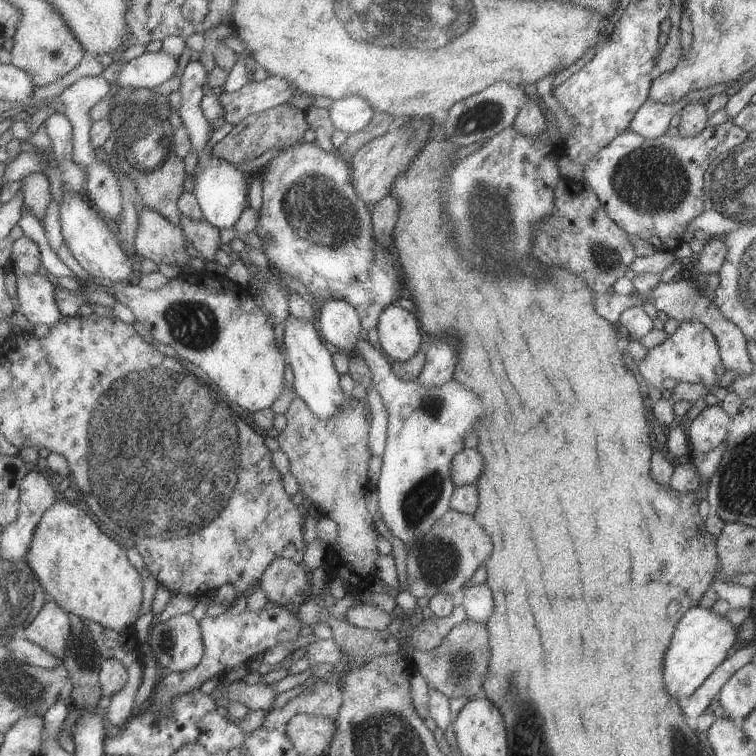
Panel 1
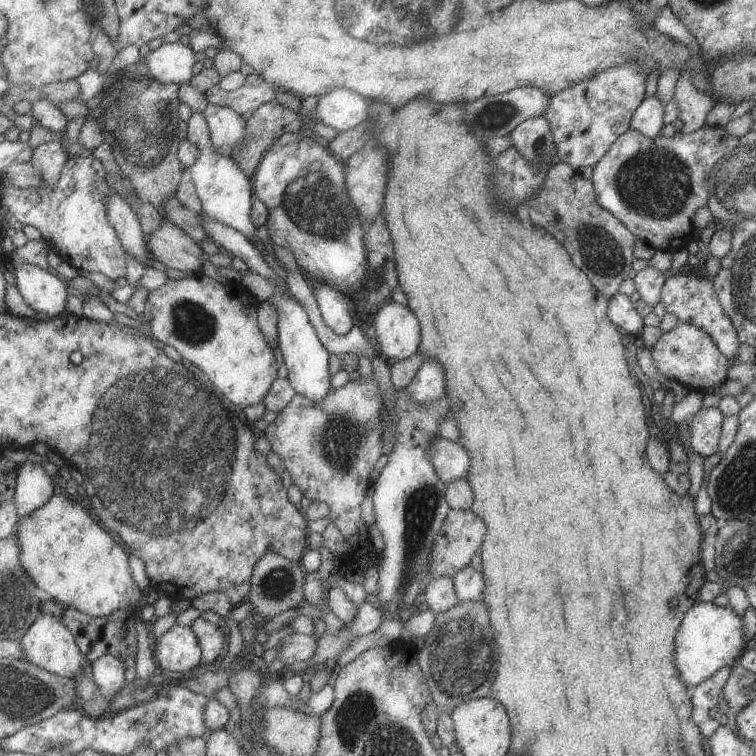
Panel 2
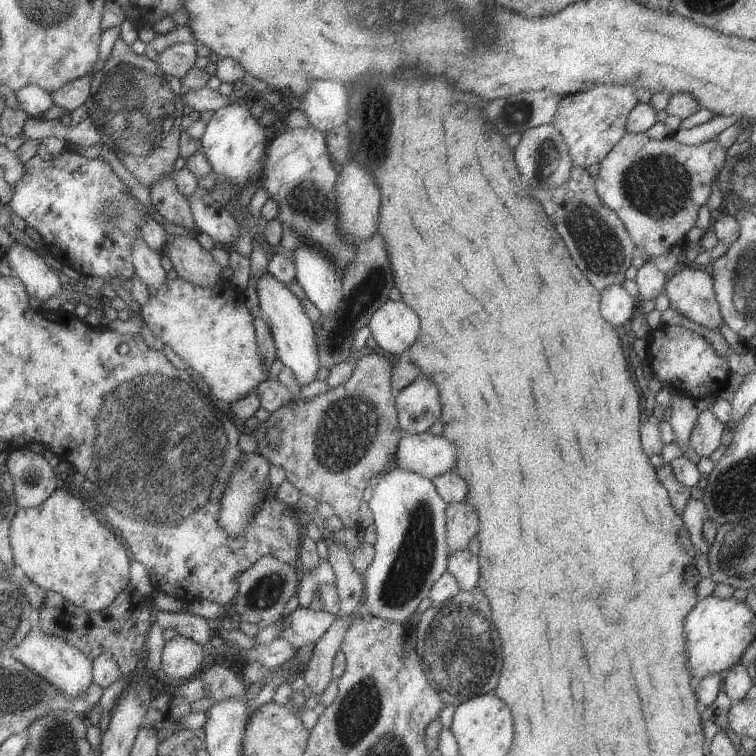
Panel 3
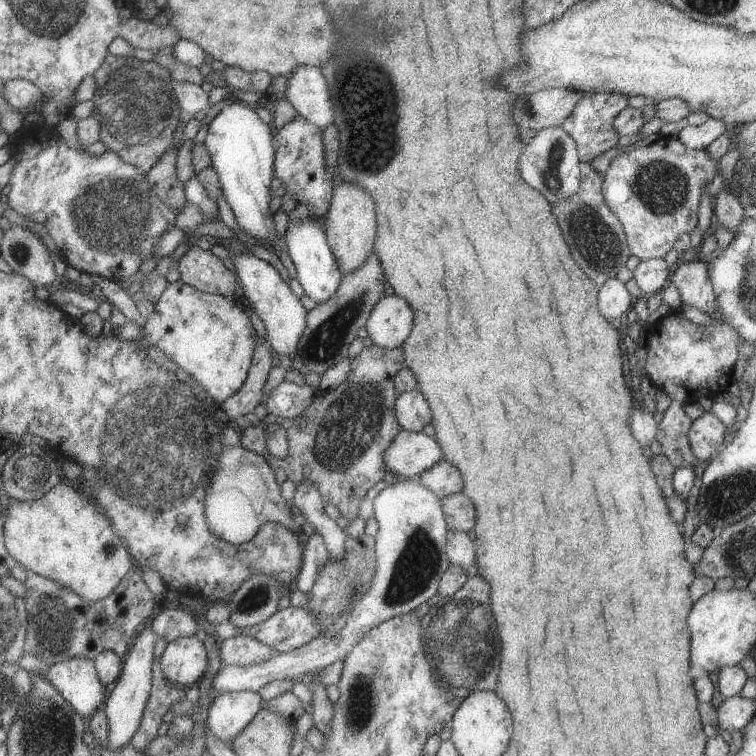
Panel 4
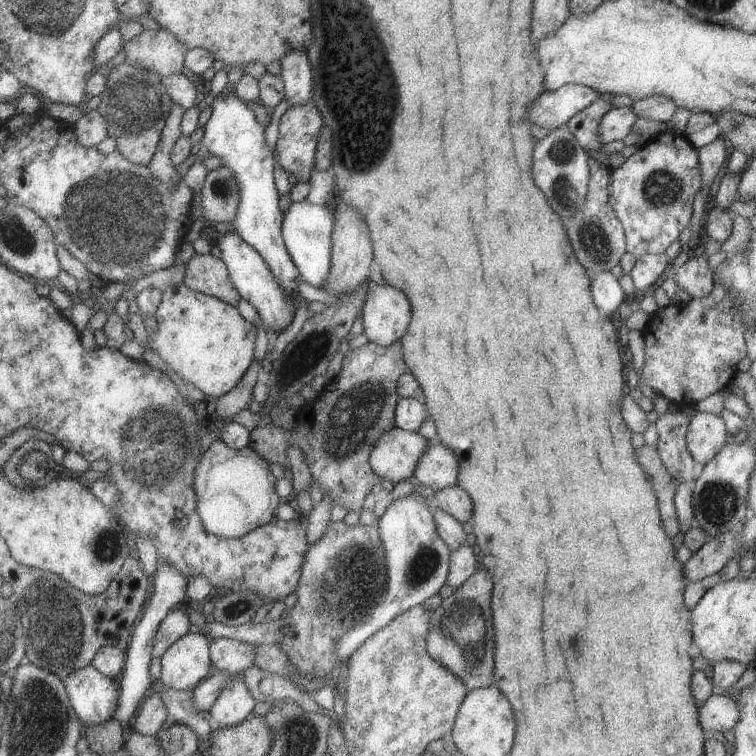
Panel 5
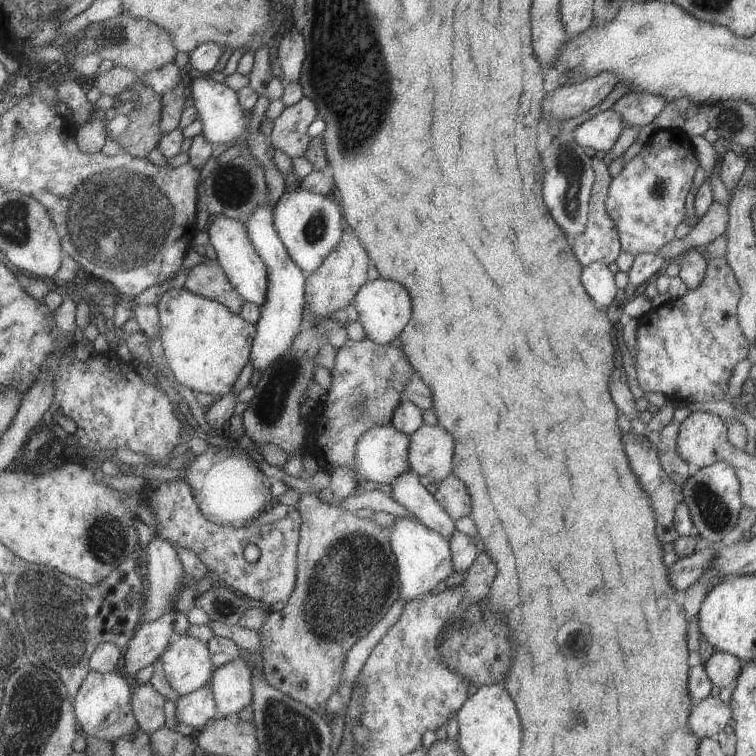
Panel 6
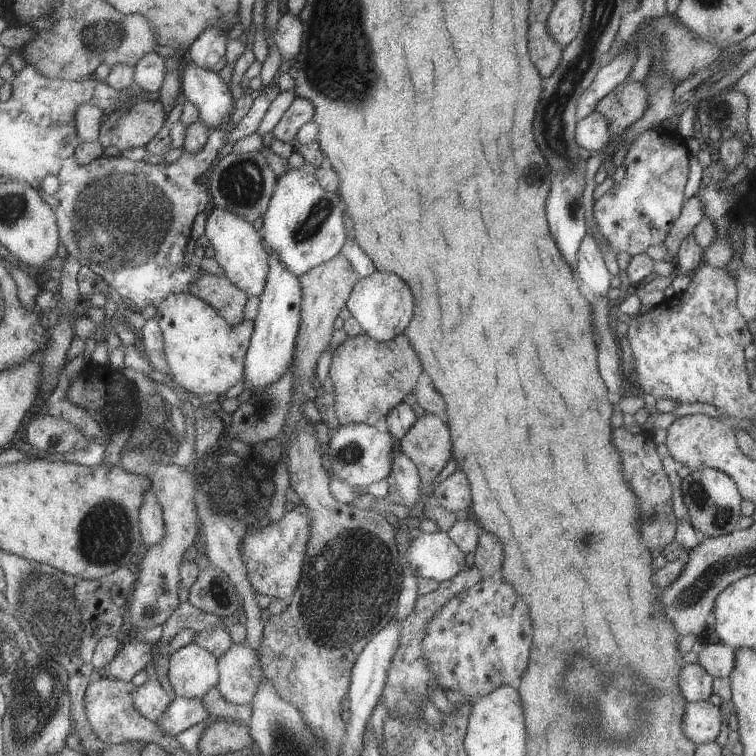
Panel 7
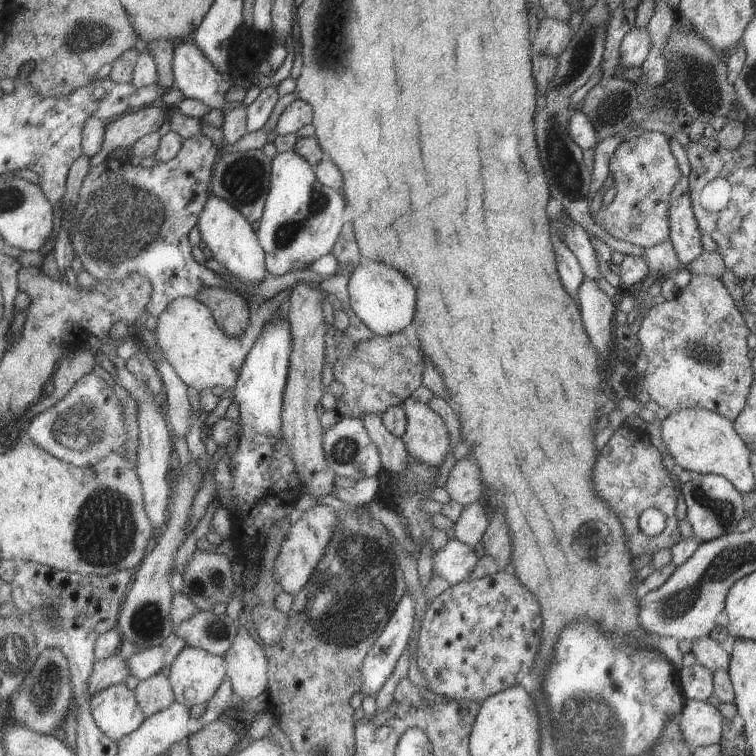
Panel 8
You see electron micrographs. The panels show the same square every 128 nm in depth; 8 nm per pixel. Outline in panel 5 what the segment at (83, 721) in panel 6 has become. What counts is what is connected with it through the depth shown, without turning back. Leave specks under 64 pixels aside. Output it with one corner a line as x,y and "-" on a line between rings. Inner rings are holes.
88,665
74,670
63,683
84,727
114,720
120,690
118,679
104,676
94,665

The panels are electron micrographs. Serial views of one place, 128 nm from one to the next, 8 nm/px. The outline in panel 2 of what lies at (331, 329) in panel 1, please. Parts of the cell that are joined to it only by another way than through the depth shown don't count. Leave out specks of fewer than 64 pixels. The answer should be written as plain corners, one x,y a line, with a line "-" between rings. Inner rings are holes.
314,281
310,284
319,304
322,318
330,328
339,335
348,334
349,330
358,323
354,316
353,305
349,296
336,286
326,282

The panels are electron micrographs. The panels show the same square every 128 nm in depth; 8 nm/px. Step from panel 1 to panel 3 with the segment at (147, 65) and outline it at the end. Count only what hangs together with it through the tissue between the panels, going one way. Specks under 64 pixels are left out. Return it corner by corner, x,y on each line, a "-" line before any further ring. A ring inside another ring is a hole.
196,41
174,44
156,57
162,72
179,80
188,74
188,70
194,67
196,60
198,60

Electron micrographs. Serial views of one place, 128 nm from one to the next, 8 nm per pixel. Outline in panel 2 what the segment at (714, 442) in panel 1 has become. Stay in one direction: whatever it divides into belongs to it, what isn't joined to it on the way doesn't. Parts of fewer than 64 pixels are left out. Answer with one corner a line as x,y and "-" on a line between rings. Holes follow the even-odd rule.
705,407
690,422
690,444
698,454
707,457
719,452
719,438
725,416
718,407

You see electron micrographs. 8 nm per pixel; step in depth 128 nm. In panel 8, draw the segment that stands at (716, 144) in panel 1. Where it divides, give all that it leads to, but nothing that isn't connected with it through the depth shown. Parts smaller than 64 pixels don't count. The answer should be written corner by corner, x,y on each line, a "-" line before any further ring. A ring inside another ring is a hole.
648,130
638,135
623,141
610,156
608,168
617,187
616,195
608,206
594,214
593,219
612,237
646,249
671,240
668,210
672,190
681,180
682,172
670,150
668,136

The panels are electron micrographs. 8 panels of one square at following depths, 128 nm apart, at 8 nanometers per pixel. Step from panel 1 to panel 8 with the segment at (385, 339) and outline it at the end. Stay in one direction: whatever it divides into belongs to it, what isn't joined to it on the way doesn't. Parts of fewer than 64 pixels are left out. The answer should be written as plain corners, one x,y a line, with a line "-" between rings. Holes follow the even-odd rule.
362,260
350,276
348,292
348,312
355,314
378,336
402,332
414,320
416,290
408,282
408,278
404,274
400,274
398,270
394,270
392,266

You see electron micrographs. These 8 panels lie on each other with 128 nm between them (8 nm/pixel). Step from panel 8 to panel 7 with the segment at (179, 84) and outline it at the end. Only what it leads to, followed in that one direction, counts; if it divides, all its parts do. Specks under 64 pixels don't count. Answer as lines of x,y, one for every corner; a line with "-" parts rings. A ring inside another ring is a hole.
192,62
186,66
182,74
181,100
188,100
198,108
199,120
209,129
214,130
233,114
234,98
229,86
218,73
205,70

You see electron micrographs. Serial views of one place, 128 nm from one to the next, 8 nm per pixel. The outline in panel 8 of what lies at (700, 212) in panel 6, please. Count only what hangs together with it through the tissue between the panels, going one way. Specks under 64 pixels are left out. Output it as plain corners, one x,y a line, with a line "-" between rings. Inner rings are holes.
671,240
657,244
653,248
646,248
643,257
648,272
655,272
660,281
673,277
683,266

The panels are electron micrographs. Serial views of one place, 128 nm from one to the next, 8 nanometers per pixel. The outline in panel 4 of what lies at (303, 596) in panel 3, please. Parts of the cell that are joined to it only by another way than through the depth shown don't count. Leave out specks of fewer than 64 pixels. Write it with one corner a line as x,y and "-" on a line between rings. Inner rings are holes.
315,532
310,536
303,548
303,563
298,574
298,580
294,583
292,589
299,589
308,595
310,588
314,586
316,574
318,574
318,566
324,566
328,562
329,552
324,542
324,538
320,536
320,532

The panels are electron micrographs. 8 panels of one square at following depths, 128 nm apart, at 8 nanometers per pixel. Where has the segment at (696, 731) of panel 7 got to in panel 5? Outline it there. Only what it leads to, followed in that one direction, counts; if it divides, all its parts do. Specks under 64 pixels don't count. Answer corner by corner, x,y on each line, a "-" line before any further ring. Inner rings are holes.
721,694
710,696
708,702
704,702
704,706
700,706
698,720
704,730
714,733
726,732
726,730
735,728
736,722
740,720
739,716
740,710
738,710
736,699

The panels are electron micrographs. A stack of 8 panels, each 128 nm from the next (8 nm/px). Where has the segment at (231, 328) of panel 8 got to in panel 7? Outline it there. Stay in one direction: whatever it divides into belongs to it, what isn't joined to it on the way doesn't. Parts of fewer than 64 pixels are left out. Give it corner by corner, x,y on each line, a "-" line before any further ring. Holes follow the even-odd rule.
205,273
190,284
189,293
210,304
230,324
245,321
247,294
239,290
227,277

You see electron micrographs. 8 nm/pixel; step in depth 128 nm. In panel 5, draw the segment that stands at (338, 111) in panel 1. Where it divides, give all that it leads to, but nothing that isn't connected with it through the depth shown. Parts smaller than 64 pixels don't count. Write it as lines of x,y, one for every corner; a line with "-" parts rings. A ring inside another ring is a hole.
290,50
281,59
281,78
285,86
285,98
290,107
308,104
314,96
312,65
307,52

